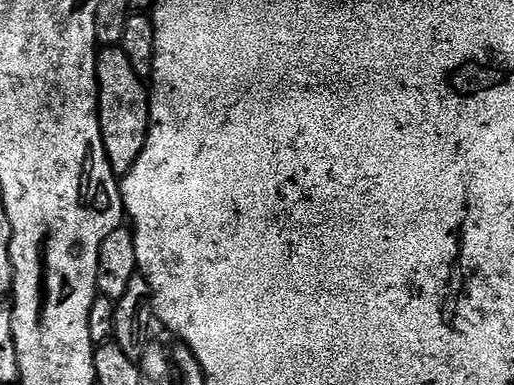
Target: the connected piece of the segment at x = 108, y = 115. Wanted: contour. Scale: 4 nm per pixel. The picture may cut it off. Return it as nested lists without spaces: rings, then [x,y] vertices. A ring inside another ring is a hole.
[[[104,46],[96,53],[96,93],[102,142],[106,158],[117,177],[124,177],[138,162],[138,154],[146,146],[148,137],[148,102],[149,89],[145,81],[130,66],[130,58],[118,46]]]

